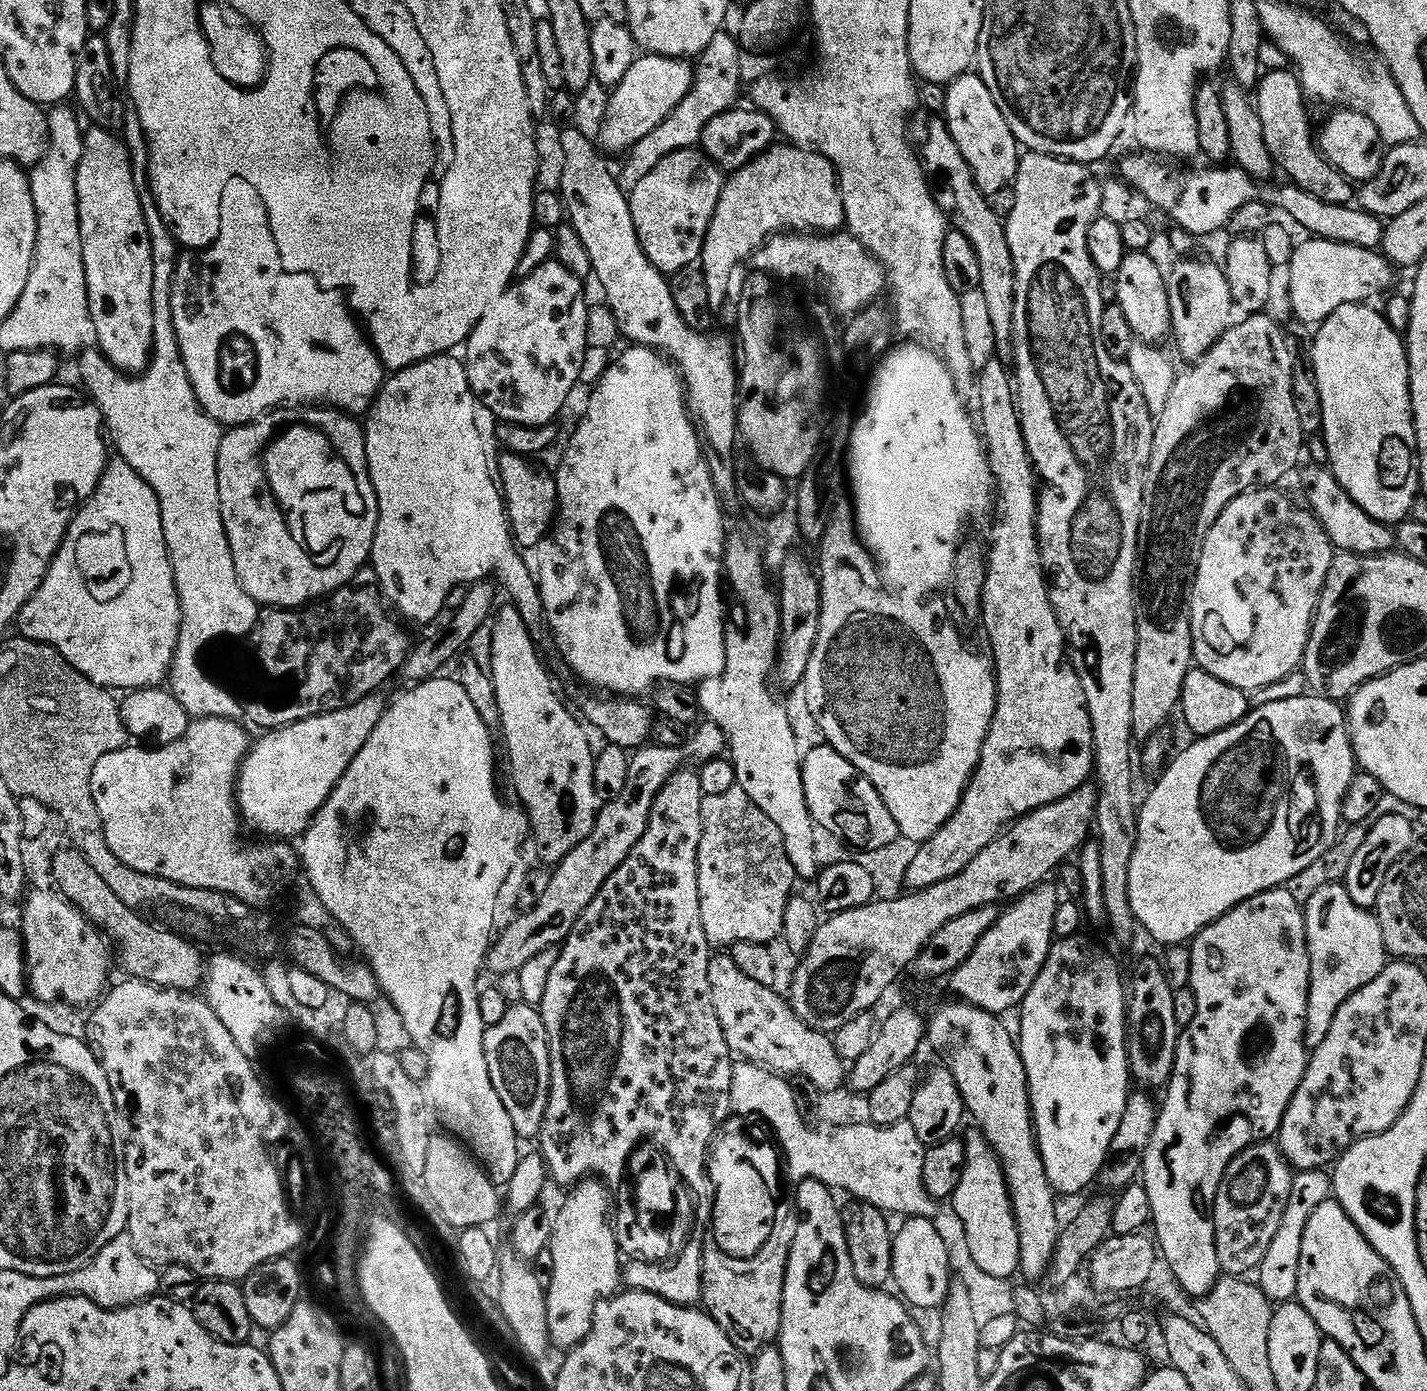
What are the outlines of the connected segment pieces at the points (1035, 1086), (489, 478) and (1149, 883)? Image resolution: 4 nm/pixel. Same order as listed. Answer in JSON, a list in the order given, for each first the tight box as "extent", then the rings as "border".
[{"extent":[1018,936,1130,1197],"border":[[[1084,936],[1057,939],[1018,1015],[1018,1047],[1028,1079],[1032,1123],[1036,1126],[1036,1144],[1046,1166],[1046,1178],[1050,1178],[1050,1186],[1061,1197],[1076,1196],[1097,1183],[1110,1142],[1118,1134],[1118,1122],[1126,1114],[1130,1095],[1126,980],[1124,988],[1115,958],[1094,941]]]},{"extent":[363,356,556,657],"border":[[[435,356],[391,373],[366,413],[368,421],[363,421],[368,473],[380,507],[370,557],[370,568],[376,571],[375,583],[397,617],[412,624],[428,624],[439,618],[440,611],[445,611],[450,590],[459,584],[478,584],[496,575],[499,587],[512,595],[511,603],[522,614],[537,649],[545,657],[555,657],[556,641],[548,628],[537,573],[528,569],[512,538],[502,489],[493,469],[492,472],[488,469],[488,452],[476,425],[478,401],[468,381],[465,361],[454,357]]]},{"extent":[1129,695,1358,946],"border":[[[1307,695],[1288,696],[1285,700],[1272,700],[1261,708],[1253,707],[1234,726],[1218,734],[1193,739],[1193,744],[1185,752],[1177,756],[1175,753],[1171,757],[1170,763],[1163,769],[1164,777],[1153,786],[1148,801],[1139,805],[1137,846],[1129,868],[1130,907],[1136,916],[1137,925],[1143,930],[1145,928],[1158,943],[1167,946],[1187,945],[1196,939],[1203,928],[1222,918],[1230,909],[1272,888],[1284,886],[1296,874],[1314,865],[1322,854],[1326,854],[1336,844],[1342,832],[1340,824],[1344,815],[1344,799],[1350,790],[1350,782],[1358,775],[1358,765],[1345,709],[1337,701],[1328,700],[1325,696]]]}]

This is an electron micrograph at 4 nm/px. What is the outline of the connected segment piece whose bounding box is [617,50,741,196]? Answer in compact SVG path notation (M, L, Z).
M709 50L704 53L699 61L700 66L698 64L695 67L692 89L682 99L681 104L673 110L659 128L638 141L629 151L626 164L617 173L619 188L625 195L631 195L643 178L646 178L646 175L650 174L659 162L662 162L662 158L677 152L678 149L697 145L704 133L704 128L710 126L710 122L714 122L724 112L737 107L736 99L740 96L741 53L716 51Z

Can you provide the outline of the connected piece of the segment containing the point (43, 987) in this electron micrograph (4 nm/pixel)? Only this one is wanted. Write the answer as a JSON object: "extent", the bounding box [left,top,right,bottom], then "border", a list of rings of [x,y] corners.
{"extent":[22,891,109,1005],"border":[[[29,891],[22,904],[24,965],[28,968],[31,995],[44,1004],[95,1005],[109,987],[109,941],[75,904],[64,899],[59,891],[51,891]]]}

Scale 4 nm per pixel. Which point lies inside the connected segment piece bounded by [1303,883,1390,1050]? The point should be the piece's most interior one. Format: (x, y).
(1345, 943)

